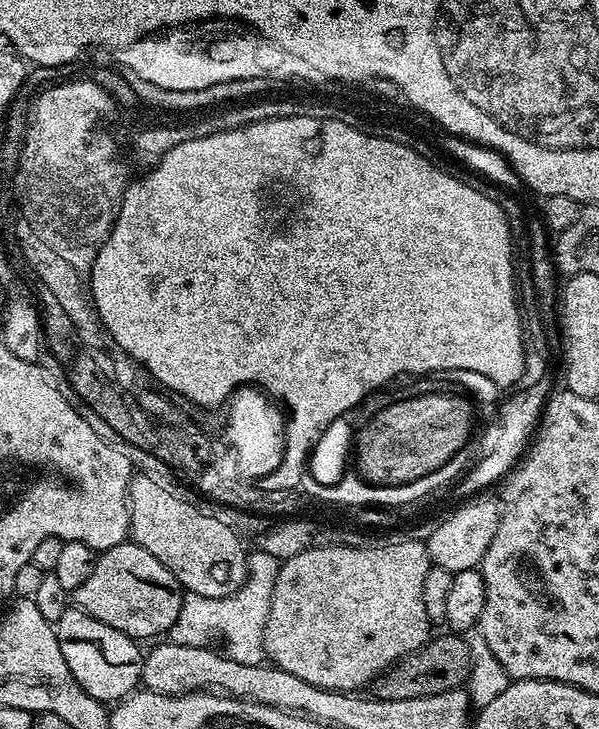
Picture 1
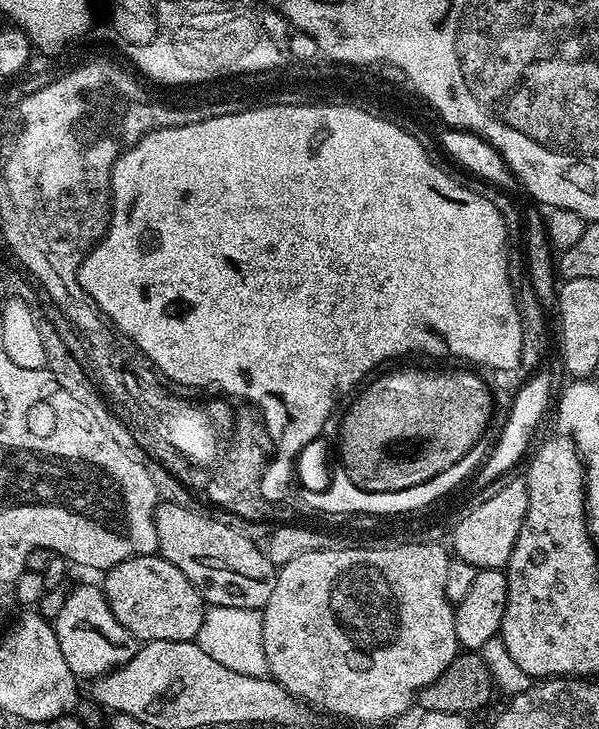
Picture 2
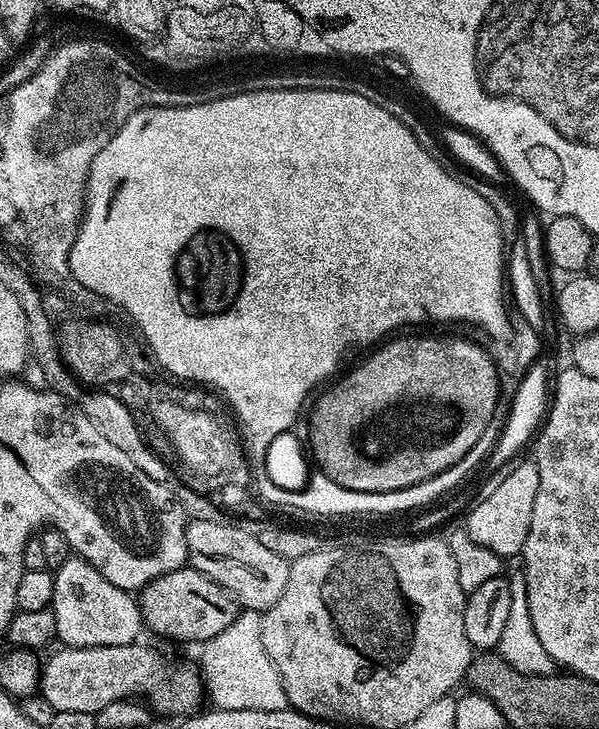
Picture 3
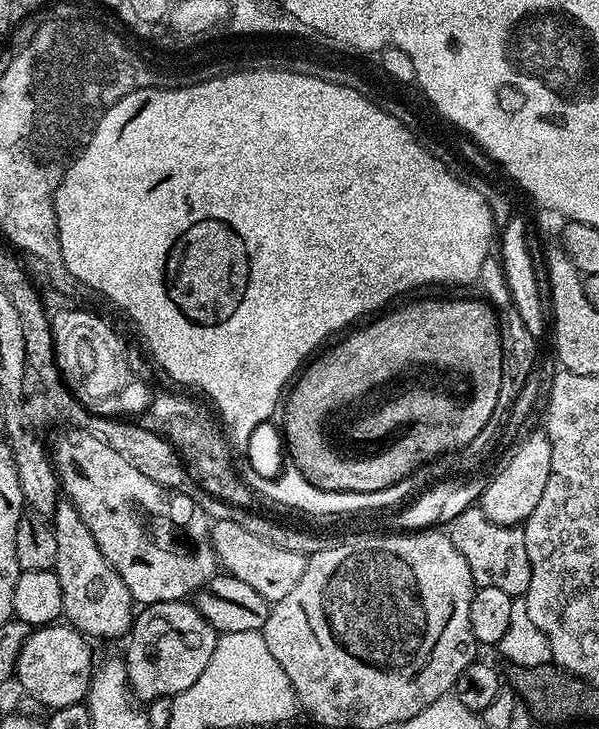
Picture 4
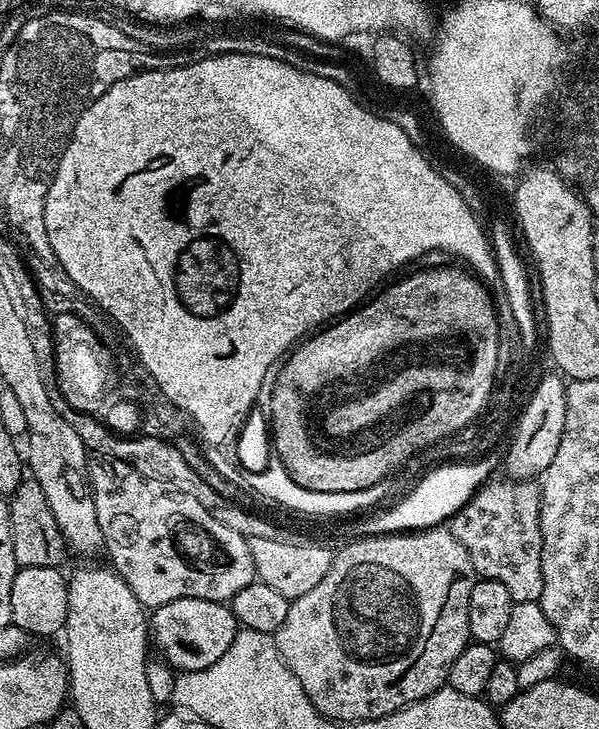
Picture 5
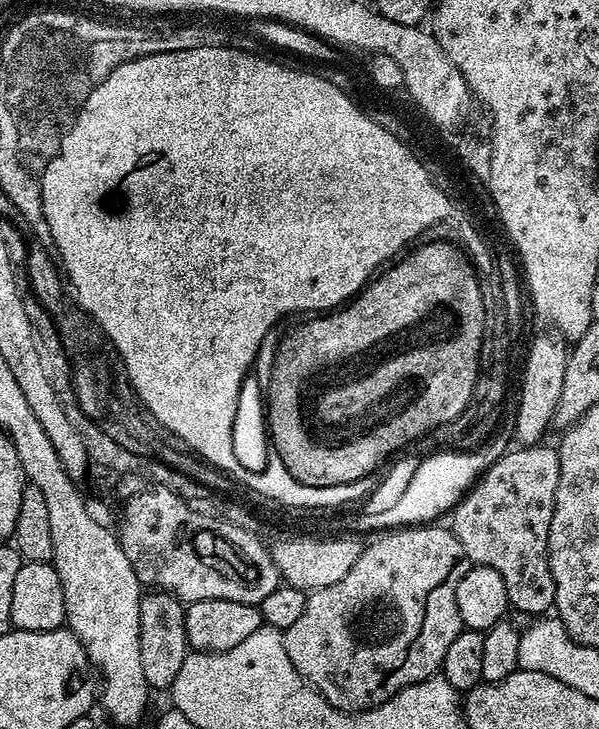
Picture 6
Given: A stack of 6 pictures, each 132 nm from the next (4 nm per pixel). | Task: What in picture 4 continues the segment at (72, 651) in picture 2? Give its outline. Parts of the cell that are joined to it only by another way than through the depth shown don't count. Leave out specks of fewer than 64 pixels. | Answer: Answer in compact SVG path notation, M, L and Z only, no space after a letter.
M67 502L57 503L54 527L58 538L54 571L62 586L63 619L89 638L123 637L134 619L134 601L126 582L106 562L102 550L98 550L98 542L94 542L94 534L82 522L82 514L78 514L76 507Z

